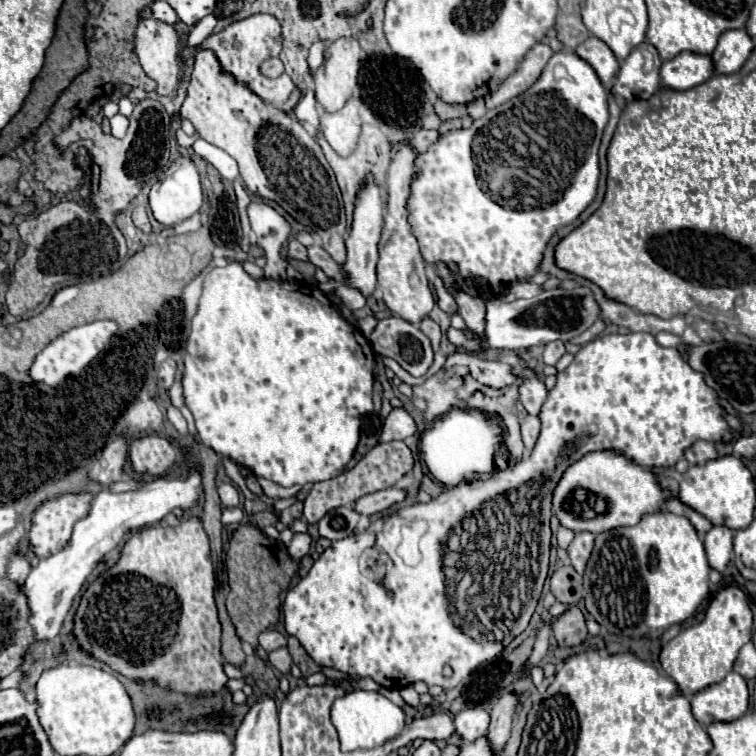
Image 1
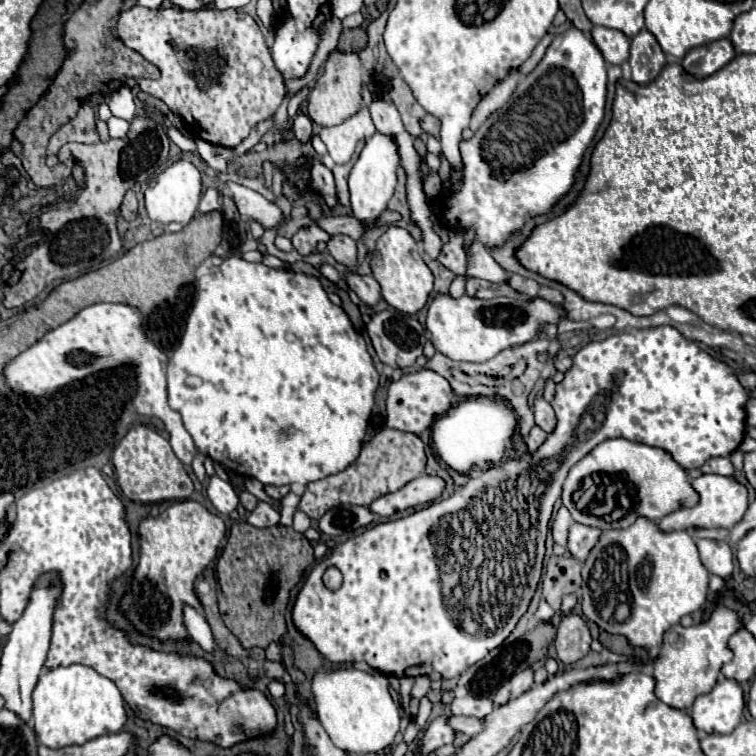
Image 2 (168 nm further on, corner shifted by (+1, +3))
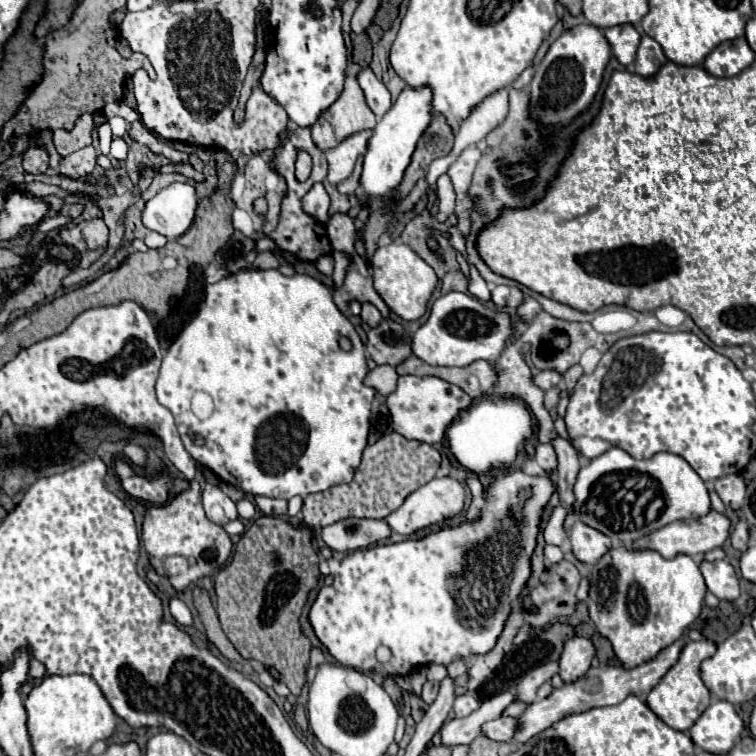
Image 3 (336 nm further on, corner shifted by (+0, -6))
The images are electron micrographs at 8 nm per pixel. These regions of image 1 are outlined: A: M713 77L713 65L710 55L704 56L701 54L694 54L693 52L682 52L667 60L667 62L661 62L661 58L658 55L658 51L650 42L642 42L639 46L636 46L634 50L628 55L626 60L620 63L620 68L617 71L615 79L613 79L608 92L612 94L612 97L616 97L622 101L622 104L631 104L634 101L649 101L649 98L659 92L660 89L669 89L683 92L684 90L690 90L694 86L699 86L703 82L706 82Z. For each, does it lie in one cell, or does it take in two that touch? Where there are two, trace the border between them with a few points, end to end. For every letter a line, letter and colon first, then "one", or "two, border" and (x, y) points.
A: two, border (663, 62), (658, 70), (660, 88)

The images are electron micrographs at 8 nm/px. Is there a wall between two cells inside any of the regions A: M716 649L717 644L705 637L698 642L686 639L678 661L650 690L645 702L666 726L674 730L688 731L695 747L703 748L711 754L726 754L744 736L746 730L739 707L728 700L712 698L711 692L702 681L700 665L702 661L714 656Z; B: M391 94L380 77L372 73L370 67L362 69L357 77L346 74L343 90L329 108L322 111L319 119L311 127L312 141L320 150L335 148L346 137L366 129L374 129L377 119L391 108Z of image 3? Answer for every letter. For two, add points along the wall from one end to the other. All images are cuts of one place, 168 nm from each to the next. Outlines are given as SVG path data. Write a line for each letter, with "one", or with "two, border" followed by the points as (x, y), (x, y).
A: two, border (712, 698), (701, 714), (688, 730)
B: two, border (357, 77), (367, 107), (378, 117)

